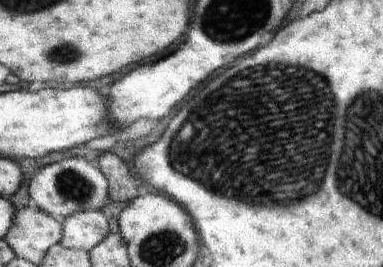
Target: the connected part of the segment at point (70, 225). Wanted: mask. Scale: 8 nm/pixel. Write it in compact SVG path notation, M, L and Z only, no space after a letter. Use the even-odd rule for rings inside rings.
M88 209L66 217L62 224L60 244L76 251L90 251L108 235L108 221L100 209Z

